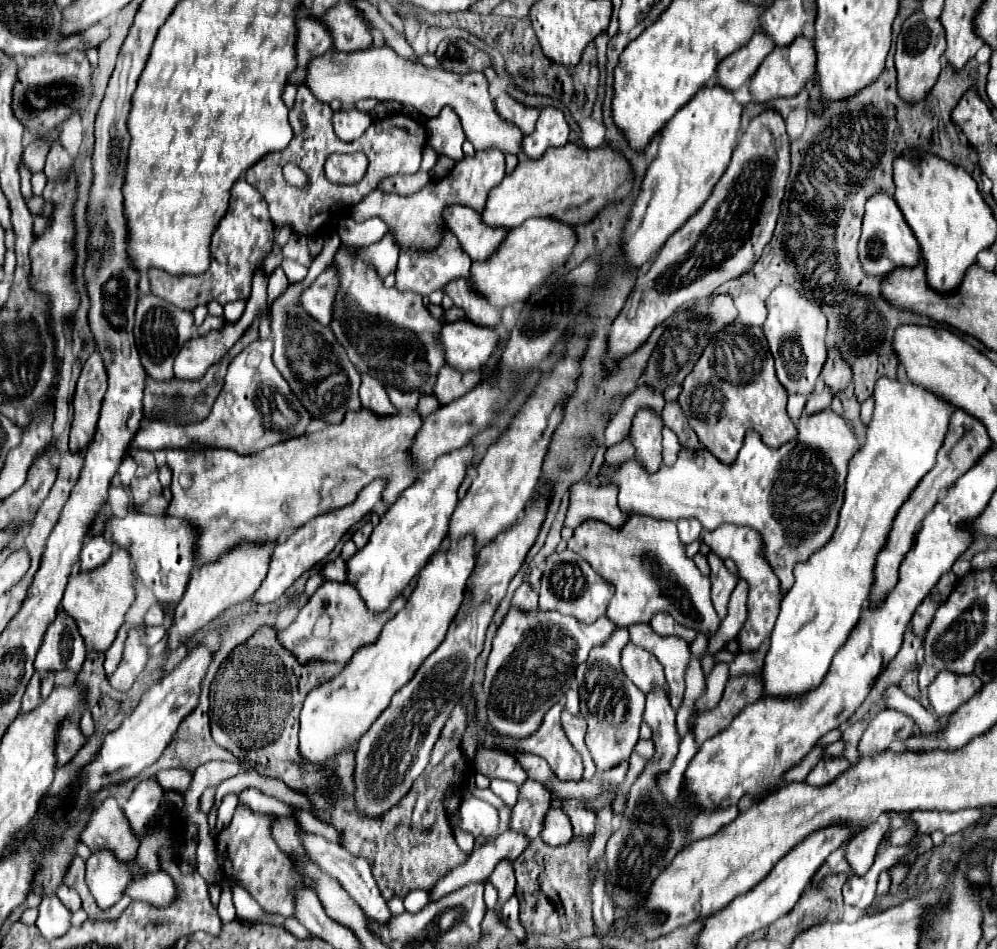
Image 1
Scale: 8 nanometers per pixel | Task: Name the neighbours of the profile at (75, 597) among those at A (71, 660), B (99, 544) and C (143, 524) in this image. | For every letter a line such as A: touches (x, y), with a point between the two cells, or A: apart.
A: touches (76, 626)
B: touches (98, 566)
C: touches (131, 560)

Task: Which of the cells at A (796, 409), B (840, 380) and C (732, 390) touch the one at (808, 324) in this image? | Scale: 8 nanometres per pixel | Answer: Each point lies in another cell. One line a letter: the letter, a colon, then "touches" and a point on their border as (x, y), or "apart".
A: touches (798, 393)
B: touches (824, 361)
C: touches (773, 361)

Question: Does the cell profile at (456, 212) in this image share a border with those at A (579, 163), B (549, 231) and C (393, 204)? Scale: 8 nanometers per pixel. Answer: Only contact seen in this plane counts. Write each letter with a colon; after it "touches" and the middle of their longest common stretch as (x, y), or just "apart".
A: touches (490, 226)
B: touches (493, 252)
C: touches (456, 204)

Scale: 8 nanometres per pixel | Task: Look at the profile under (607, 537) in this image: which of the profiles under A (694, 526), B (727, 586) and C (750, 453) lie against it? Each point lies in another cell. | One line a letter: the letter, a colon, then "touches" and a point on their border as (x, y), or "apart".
A: touches (678, 535)
B: touches (712, 601)
C: touches (654, 517)

